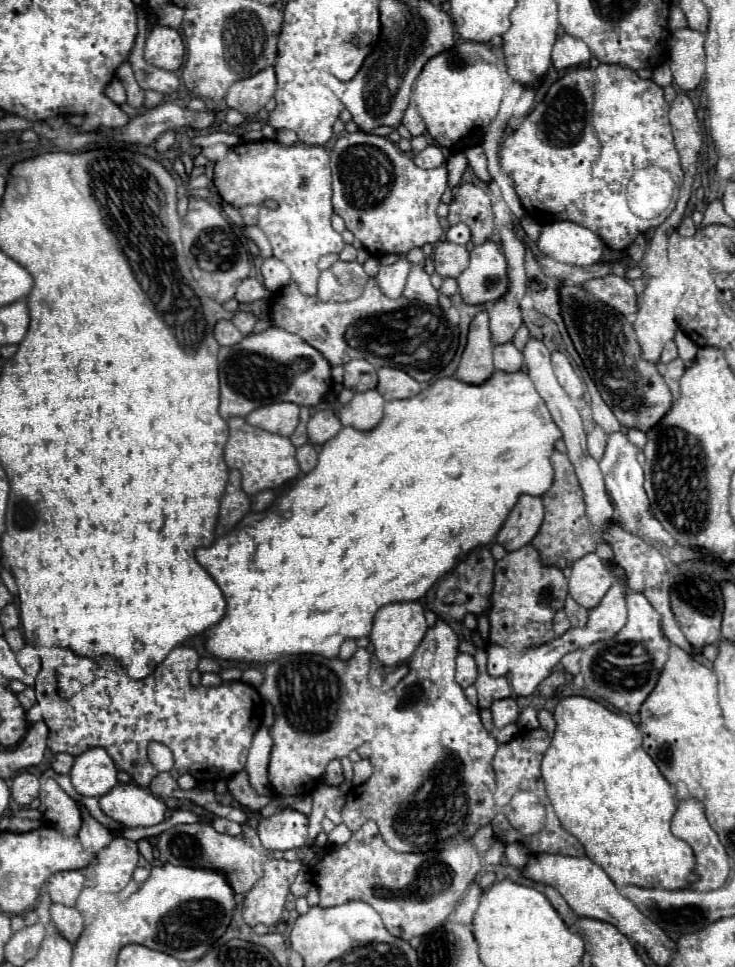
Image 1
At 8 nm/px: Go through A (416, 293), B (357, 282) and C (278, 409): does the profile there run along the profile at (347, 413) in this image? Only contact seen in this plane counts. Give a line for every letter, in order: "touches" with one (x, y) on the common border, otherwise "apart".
A: apart
B: apart
C: apart

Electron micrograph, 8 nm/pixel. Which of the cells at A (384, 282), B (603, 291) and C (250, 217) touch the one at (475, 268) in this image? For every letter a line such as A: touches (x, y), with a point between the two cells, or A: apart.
A: apart
B: apart
C: apart

